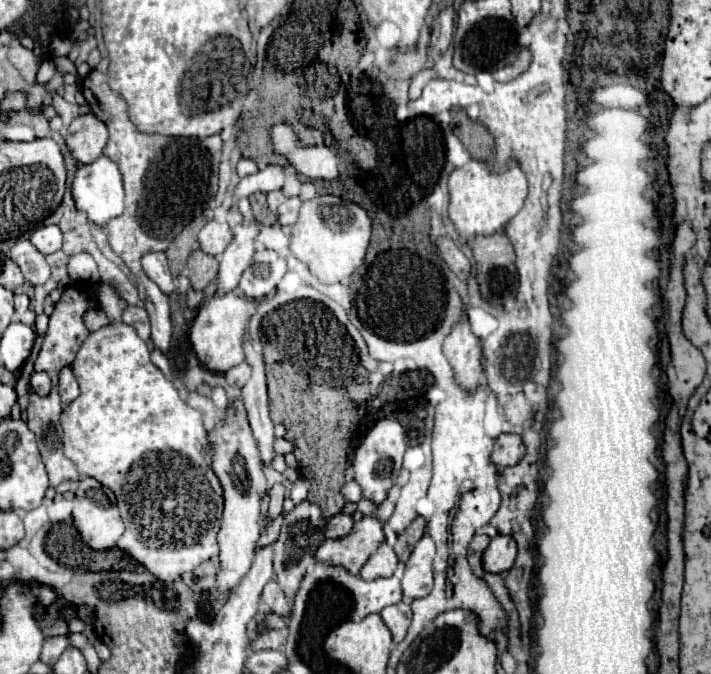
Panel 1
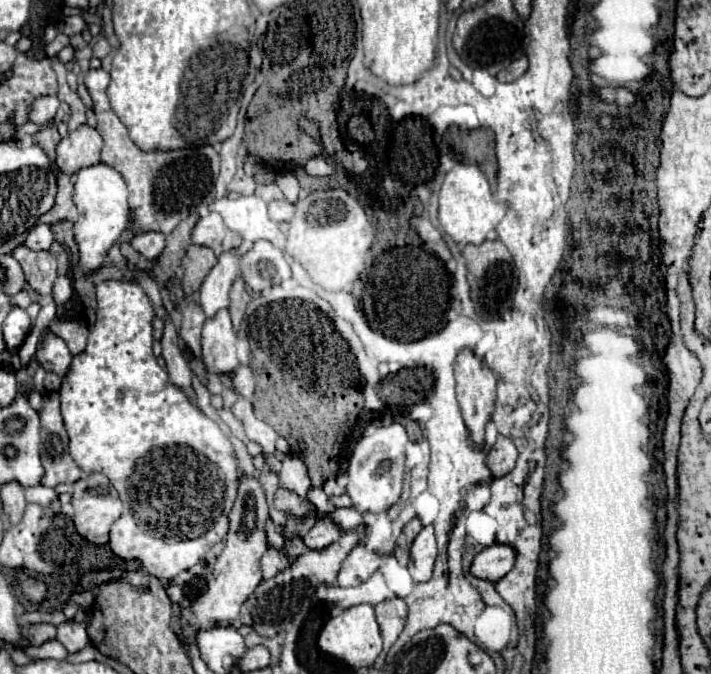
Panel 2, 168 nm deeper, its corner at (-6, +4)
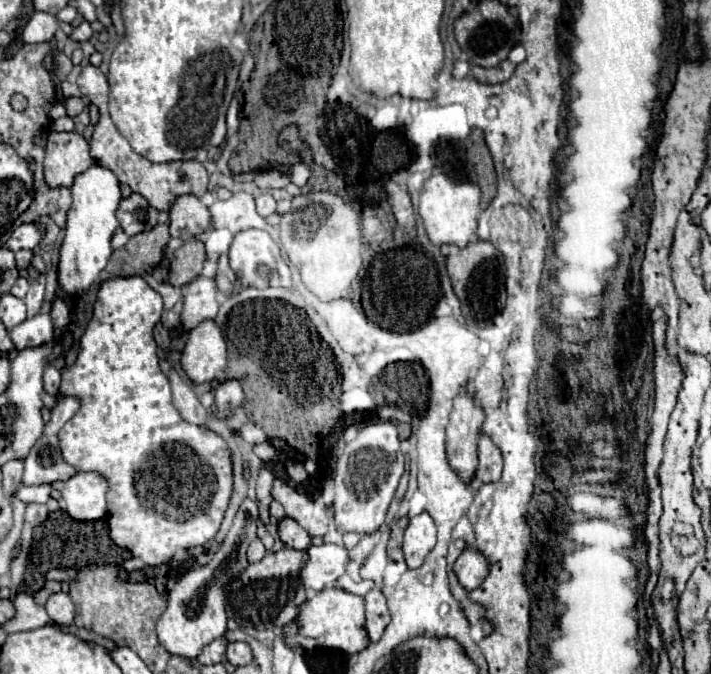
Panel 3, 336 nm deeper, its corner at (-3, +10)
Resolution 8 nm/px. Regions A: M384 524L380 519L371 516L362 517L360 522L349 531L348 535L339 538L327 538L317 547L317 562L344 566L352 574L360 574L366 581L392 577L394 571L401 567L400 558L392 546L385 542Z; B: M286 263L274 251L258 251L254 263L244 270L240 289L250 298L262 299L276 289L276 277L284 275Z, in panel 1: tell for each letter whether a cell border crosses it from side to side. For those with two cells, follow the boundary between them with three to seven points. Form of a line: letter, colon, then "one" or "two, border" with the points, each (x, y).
A: two, border (385, 542), (367, 559), (359, 569), (360, 573)
B: one

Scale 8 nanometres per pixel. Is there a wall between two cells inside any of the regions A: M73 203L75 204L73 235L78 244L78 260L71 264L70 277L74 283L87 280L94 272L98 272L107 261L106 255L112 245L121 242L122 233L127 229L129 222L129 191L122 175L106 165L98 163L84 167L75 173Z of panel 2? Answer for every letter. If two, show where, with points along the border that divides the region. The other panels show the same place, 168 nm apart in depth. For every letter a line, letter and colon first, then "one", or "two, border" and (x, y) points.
A: one

